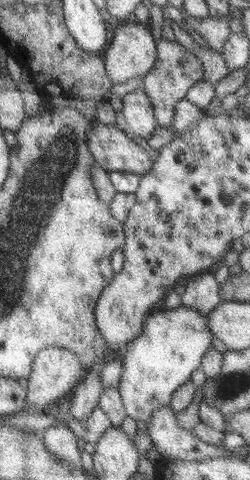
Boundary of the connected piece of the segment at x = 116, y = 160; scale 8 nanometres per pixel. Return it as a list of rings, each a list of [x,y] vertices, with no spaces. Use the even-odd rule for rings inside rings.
[[[96,121],[86,135],[95,162],[103,169],[131,174],[146,174],[154,166],[151,154],[115,125]]]

